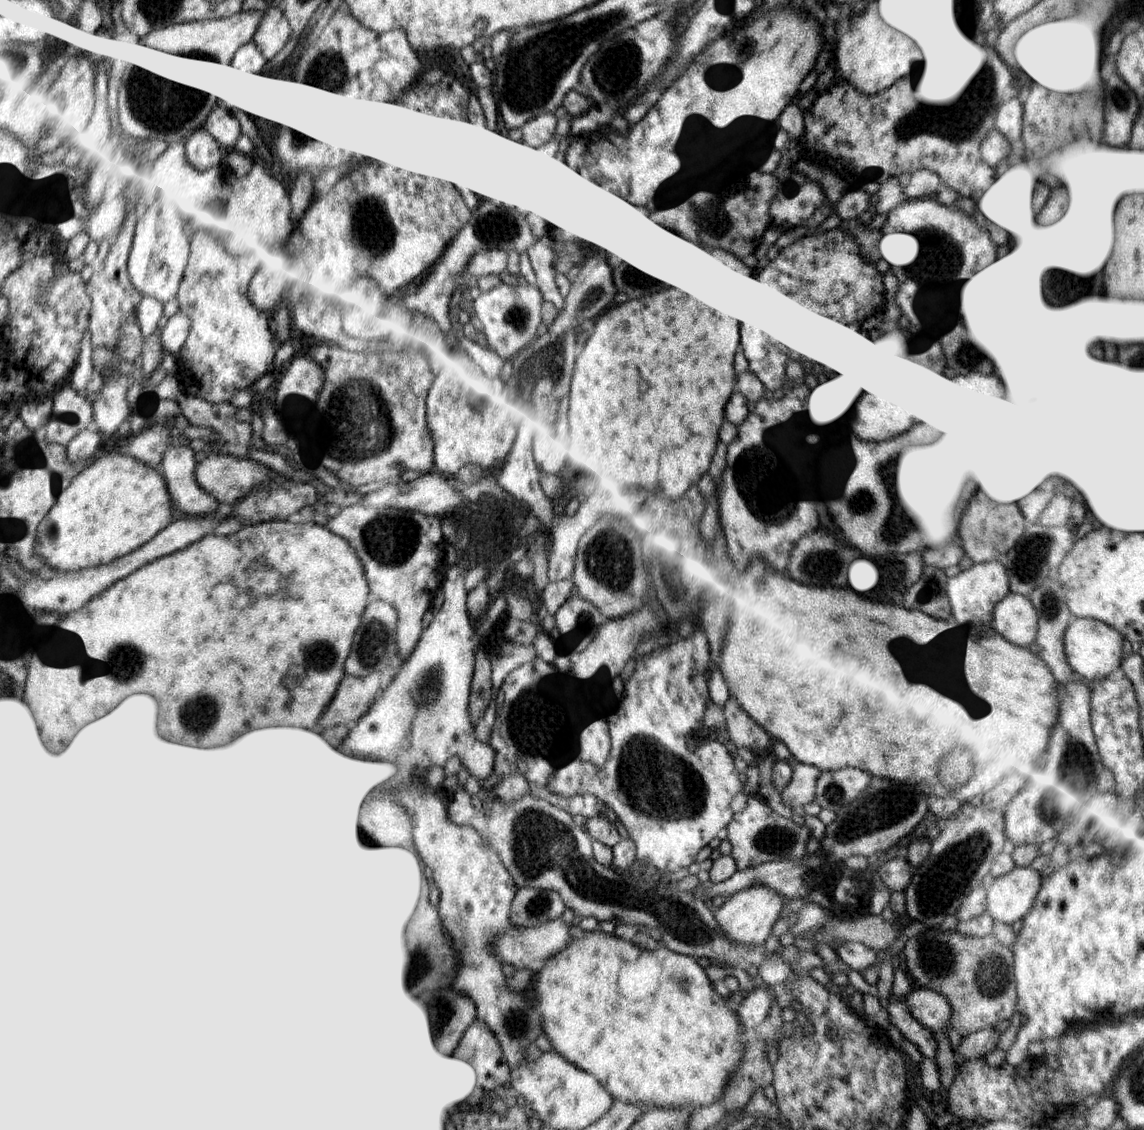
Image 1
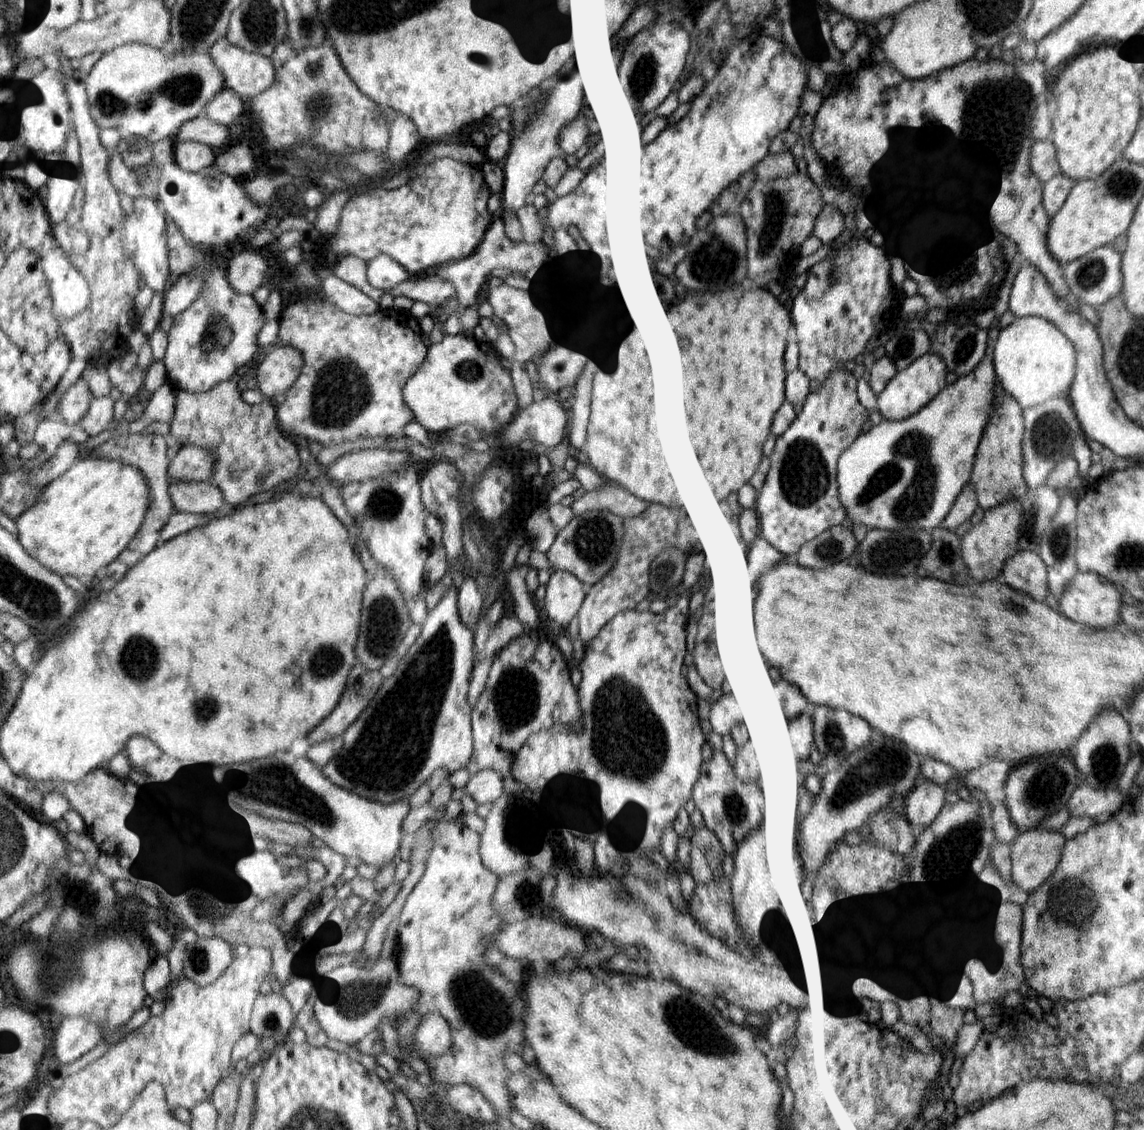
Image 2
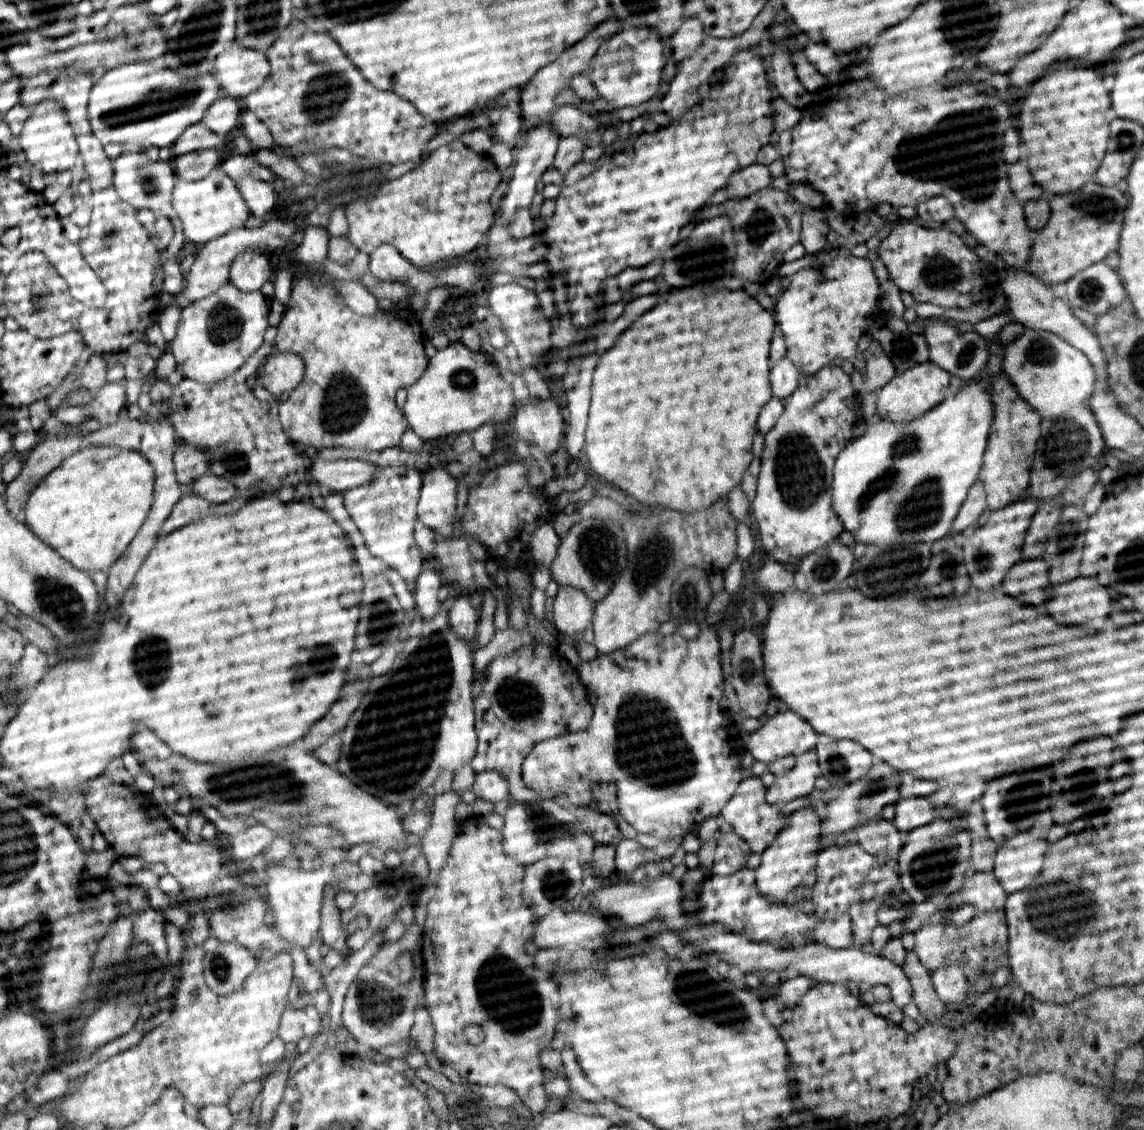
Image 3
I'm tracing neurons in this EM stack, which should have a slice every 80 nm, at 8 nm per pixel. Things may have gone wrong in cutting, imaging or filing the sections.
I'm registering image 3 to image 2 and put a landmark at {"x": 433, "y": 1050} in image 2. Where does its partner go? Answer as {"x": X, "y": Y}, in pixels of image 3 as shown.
{"x": 468, "y": 1051}

